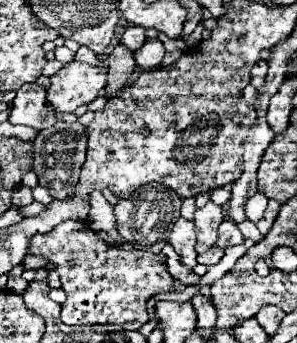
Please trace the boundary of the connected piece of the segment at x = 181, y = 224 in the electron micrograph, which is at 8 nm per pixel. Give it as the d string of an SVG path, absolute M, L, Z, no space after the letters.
M177 218L175 226L169 234L169 244L175 248L175 252L181 256L181 262L187 268L193 268L197 264L197 252L195 252L195 224L185 218Z

